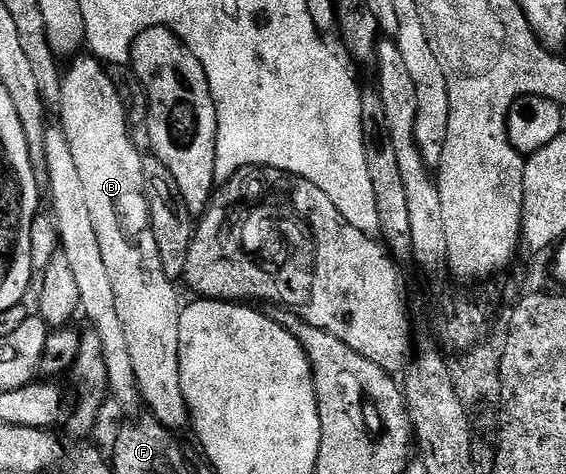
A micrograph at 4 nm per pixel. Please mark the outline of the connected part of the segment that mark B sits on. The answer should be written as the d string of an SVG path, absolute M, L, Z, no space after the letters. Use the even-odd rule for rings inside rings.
M79 55L70 62L71 65L62 70L63 82L61 83L61 99L57 106L59 112L58 124L63 130L65 139L69 139L69 147L73 151L73 163L77 167L79 178L81 178L81 188L85 194L85 204L89 206L89 219L93 219L93 227L97 230L97 243L101 246L101 260L105 262L105 268L109 275L109 284L113 287L113 299L117 303L117 319L121 319L121 328L125 331L125 340L129 346L129 359L133 362L133 375L135 376L135 385L139 388L139 396L142 404L147 405L146 412L165 426L166 429L172 431L180 431L179 429L187 429L189 425L189 414L187 412L187 404L185 403L185 395L181 387L181 375L179 374L179 315L181 312L181 304L179 305L179 293L175 290L176 282L169 276L165 275L165 271L161 267L161 251L157 251L157 239L153 239L153 231L151 230L151 212L149 211L149 203L147 202L147 192L145 191L145 179L141 171L141 163L144 154L139 153L139 149L130 141L132 130L129 128L126 109L123 107L119 97L118 89L111 81L108 70L104 64L94 55Z

